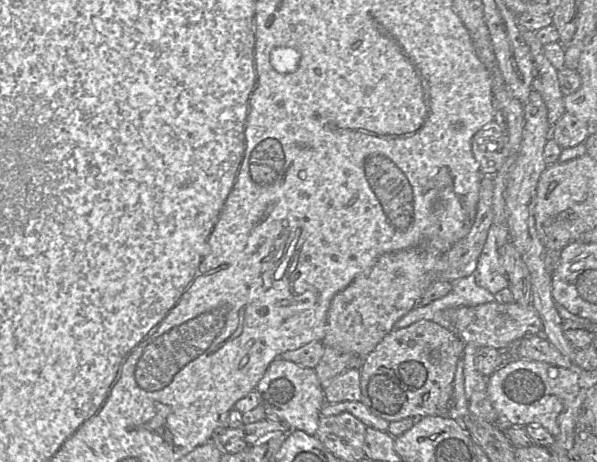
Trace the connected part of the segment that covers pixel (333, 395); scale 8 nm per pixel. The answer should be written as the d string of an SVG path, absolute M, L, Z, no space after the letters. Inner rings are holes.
M352 368L323 384L325 403L361 401L360 369Z

